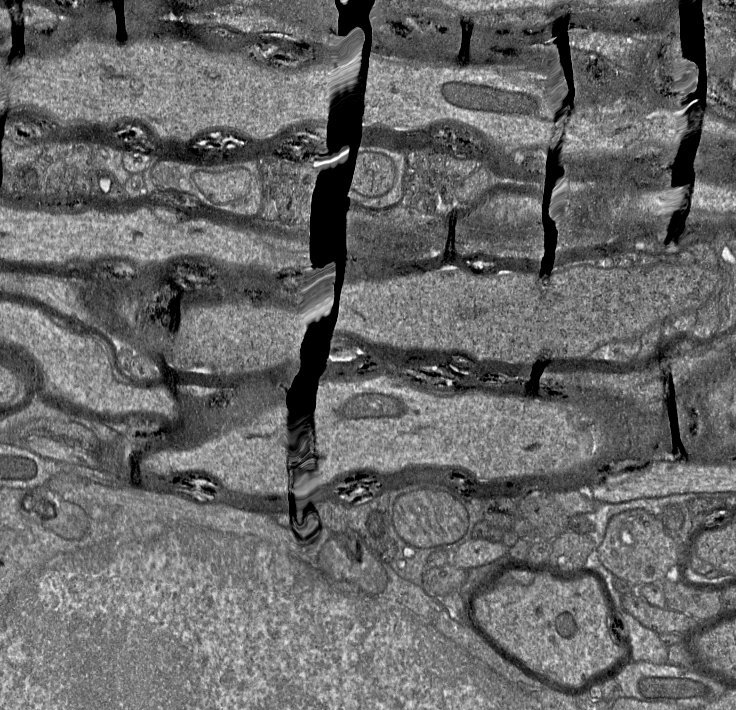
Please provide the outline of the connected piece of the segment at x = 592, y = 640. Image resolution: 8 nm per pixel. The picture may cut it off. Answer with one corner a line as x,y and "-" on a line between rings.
538,574
529,585
501,581
493,591
475,601
475,616
501,647
529,668
571,686
591,682
598,674
616,668
630,656
630,649
621,637
607,594
601,582
591,576
562,581
549,574

